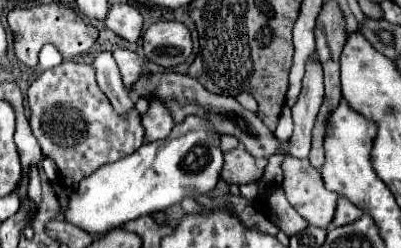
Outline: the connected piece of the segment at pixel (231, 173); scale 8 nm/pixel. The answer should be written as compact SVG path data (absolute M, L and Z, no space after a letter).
M237 147L225 153L221 179L229 185L231 183L243 185L243 183L261 179L261 169L255 165L255 157L249 151L245 151L243 147Z

